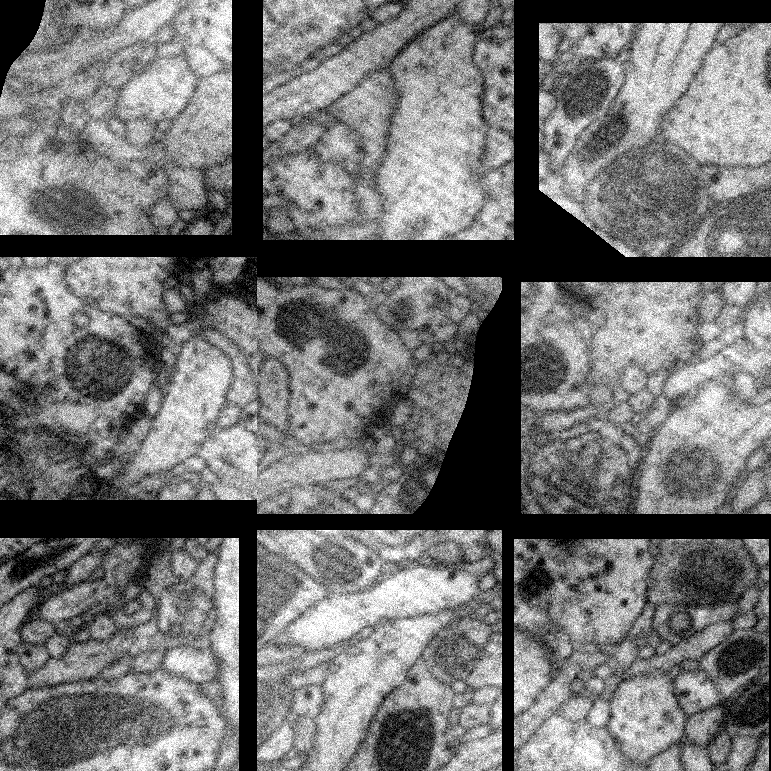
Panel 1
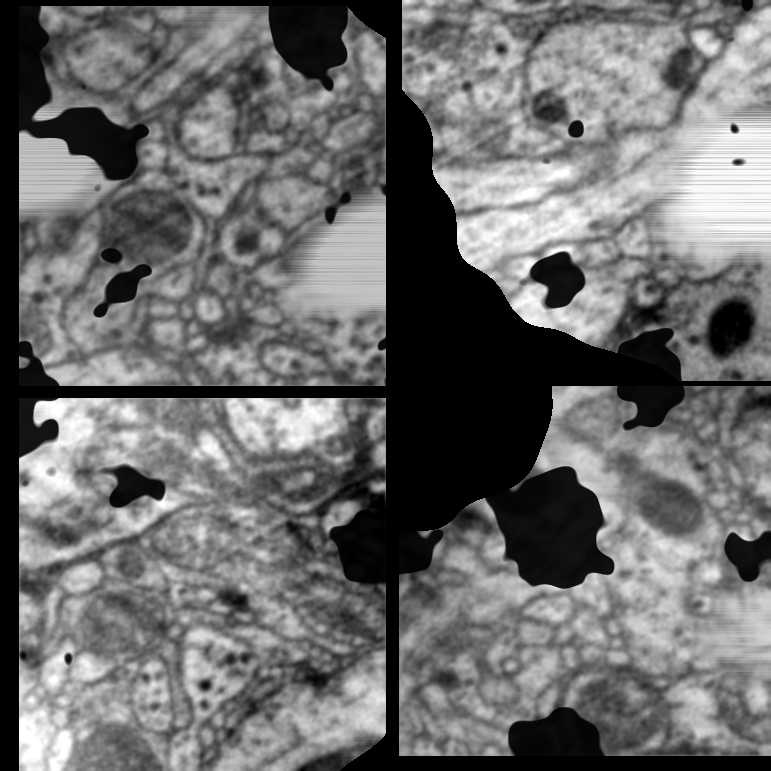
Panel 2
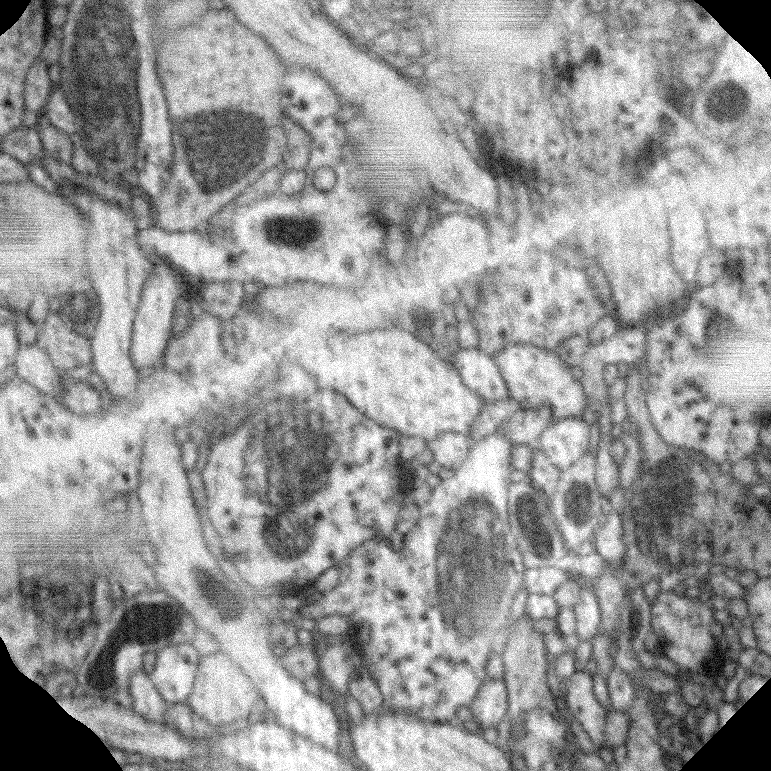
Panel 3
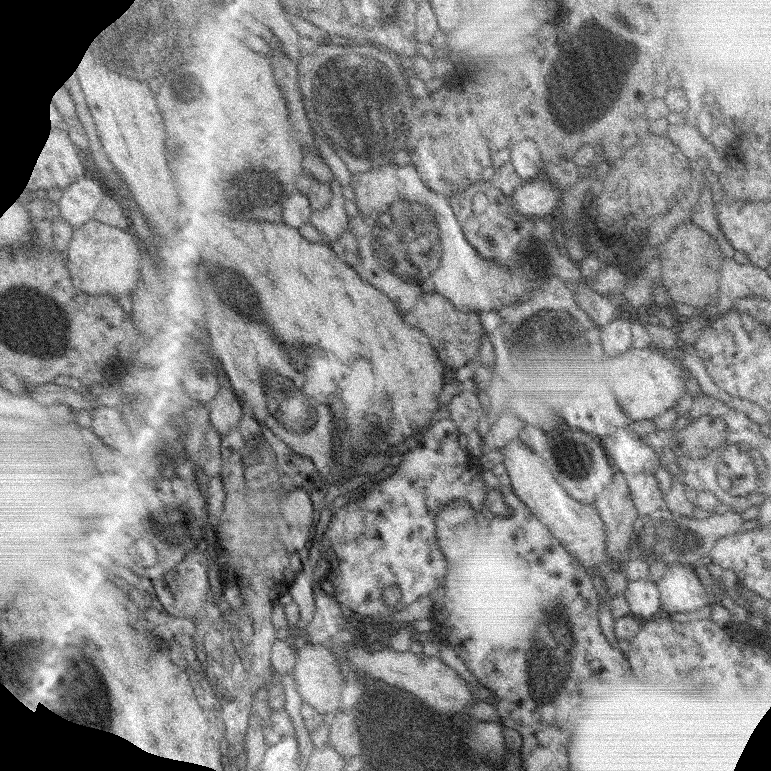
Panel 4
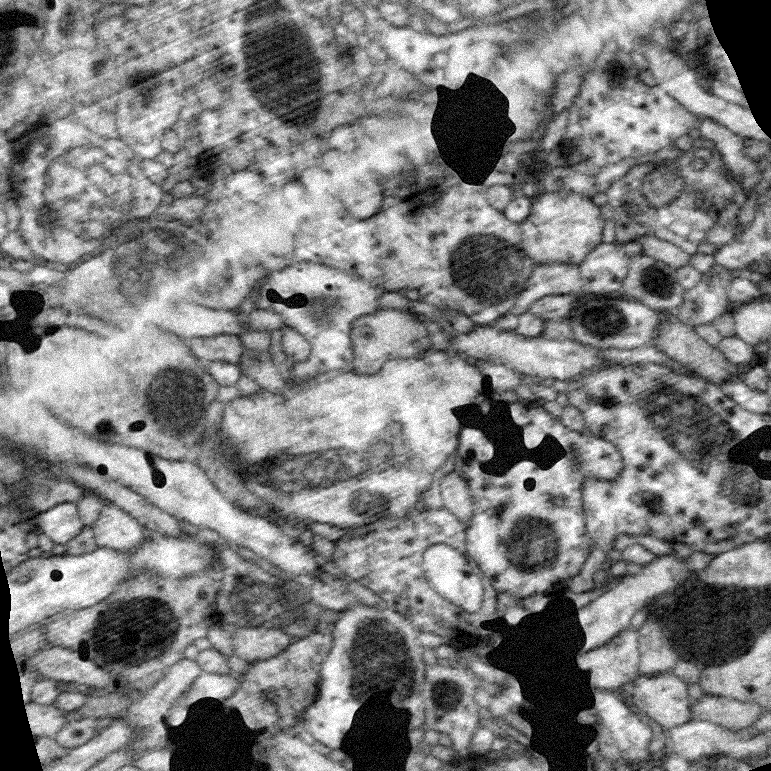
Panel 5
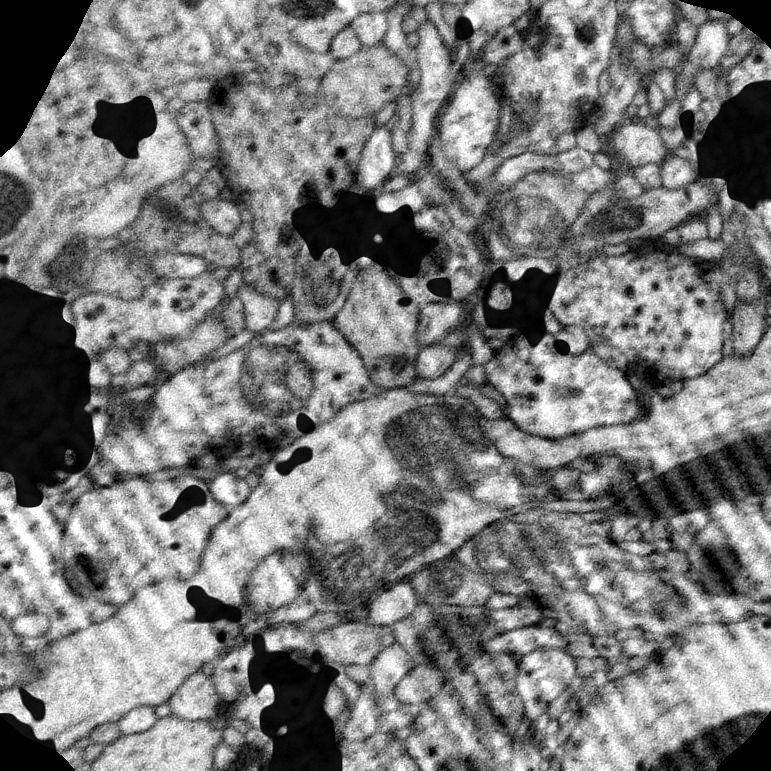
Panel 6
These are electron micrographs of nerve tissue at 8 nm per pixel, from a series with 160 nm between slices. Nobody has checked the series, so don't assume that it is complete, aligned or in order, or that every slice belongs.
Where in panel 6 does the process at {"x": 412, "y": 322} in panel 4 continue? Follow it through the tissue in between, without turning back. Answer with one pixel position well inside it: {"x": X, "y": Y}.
{"x": 378, "y": 317}

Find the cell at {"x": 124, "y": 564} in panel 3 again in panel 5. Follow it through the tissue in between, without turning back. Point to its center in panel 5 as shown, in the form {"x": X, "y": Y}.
{"x": 448, "y": 692}

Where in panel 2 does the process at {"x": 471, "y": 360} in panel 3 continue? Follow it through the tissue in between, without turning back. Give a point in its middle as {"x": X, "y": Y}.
{"x": 213, "y": 187}

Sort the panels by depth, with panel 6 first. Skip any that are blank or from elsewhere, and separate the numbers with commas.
6, 2, 4, 5, 1, 3

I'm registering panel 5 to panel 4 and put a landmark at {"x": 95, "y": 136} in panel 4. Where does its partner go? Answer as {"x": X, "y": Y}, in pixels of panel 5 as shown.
{"x": 26, "y": 464}

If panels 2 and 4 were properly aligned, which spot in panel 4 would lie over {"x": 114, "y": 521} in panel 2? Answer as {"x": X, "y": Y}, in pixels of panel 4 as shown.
{"x": 266, "y": 396}

